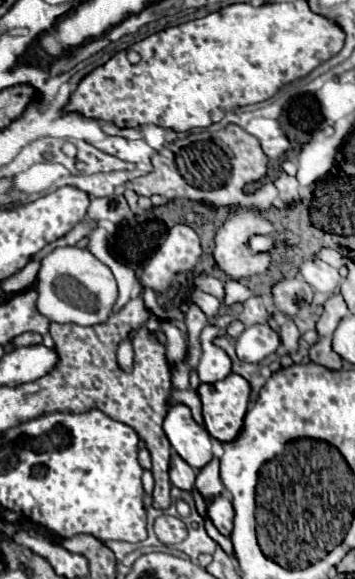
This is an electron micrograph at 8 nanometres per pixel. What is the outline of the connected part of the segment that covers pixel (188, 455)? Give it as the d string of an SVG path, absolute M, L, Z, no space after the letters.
M173 404L165 416L163 430L173 446L173 450L195 470L201 470L211 458L211 436L209 432L199 426L189 406Z

